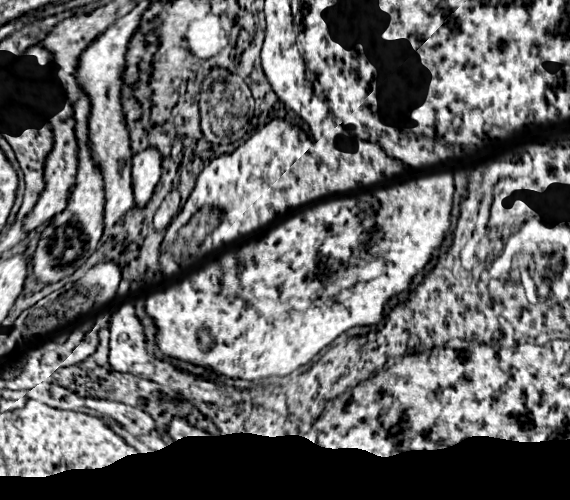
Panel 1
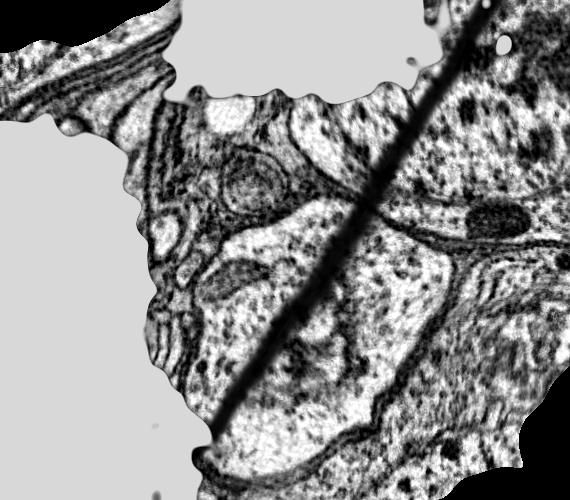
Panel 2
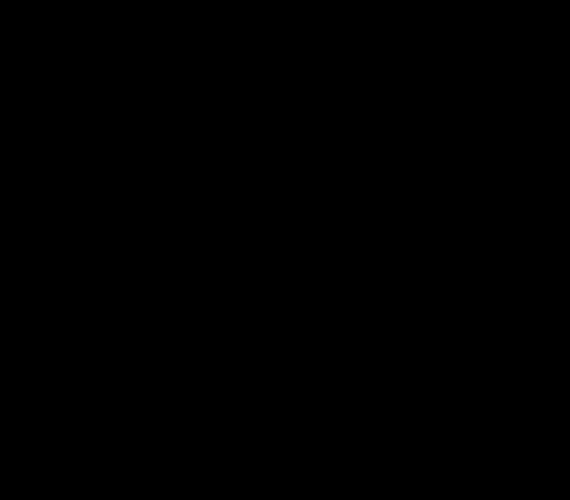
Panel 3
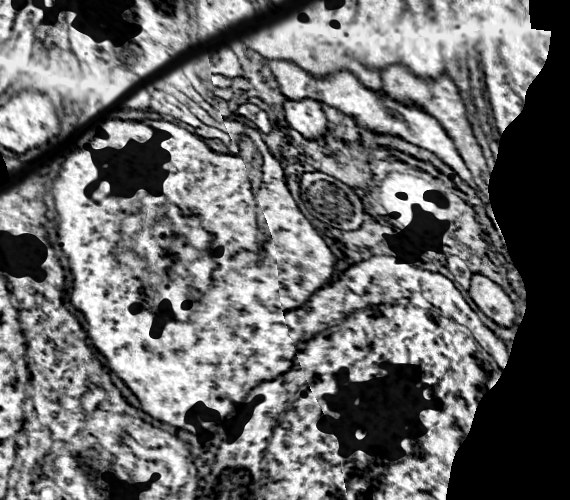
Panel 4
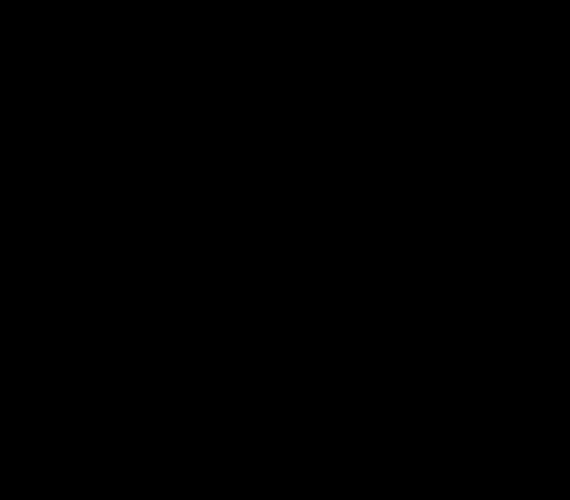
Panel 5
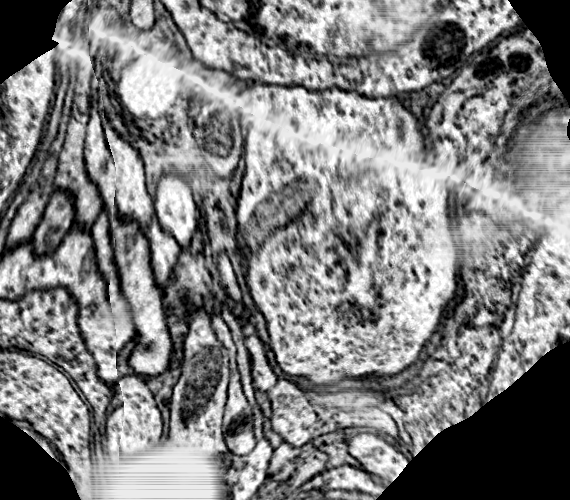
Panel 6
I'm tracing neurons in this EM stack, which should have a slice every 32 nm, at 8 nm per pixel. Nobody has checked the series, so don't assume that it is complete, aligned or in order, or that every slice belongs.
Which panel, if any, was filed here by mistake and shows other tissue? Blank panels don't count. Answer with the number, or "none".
none

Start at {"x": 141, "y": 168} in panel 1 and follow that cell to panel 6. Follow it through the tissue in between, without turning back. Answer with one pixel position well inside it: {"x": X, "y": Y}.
{"x": 176, "y": 205}

